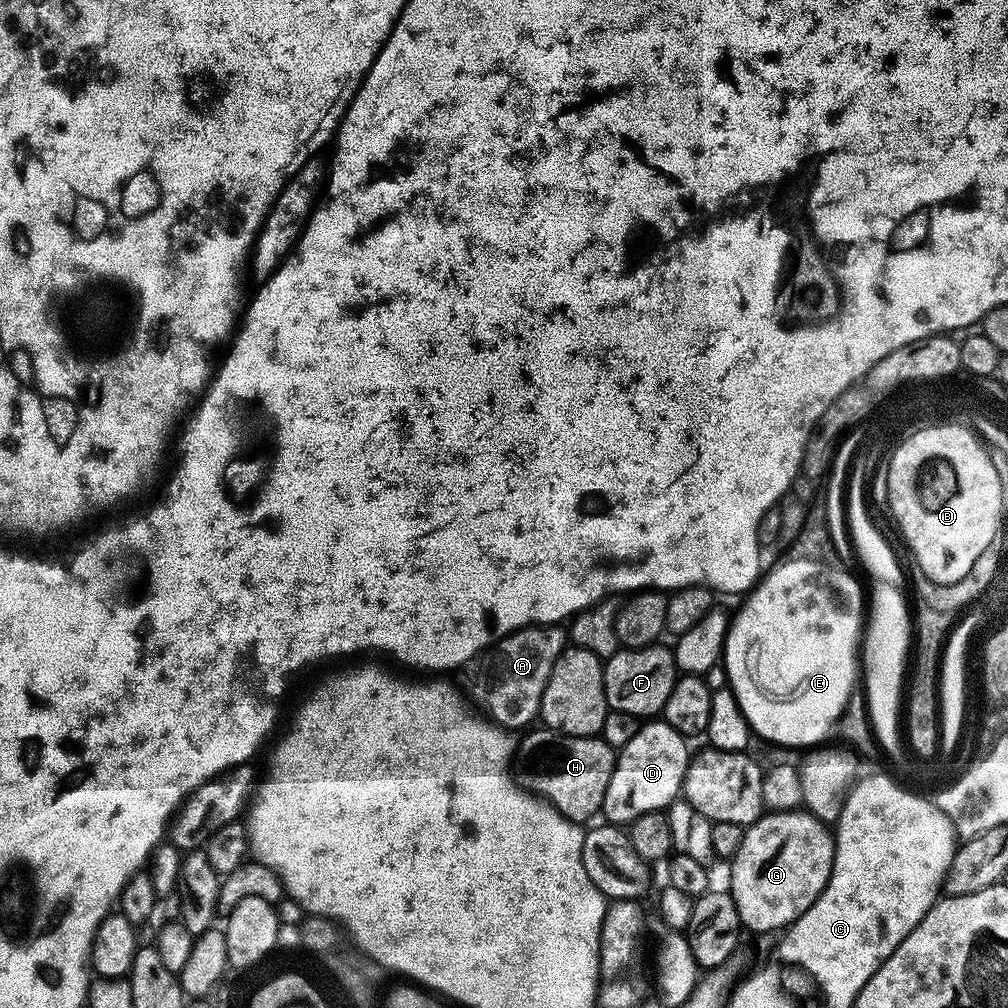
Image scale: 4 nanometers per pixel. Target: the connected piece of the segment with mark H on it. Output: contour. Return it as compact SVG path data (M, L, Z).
M540 726L537 732L529 731L524 741L519 741L510 761L510 776L525 792L547 800L567 820L585 822L599 813L604 806L606 786L616 769L617 749L594 736L566 736Z

